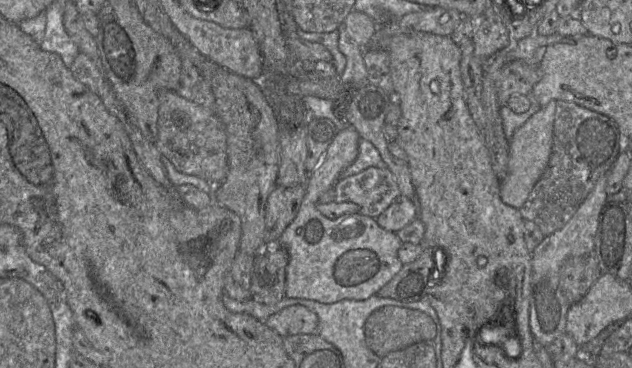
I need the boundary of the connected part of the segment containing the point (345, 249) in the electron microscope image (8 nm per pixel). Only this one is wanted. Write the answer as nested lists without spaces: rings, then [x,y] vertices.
[[[350,125],[338,131],[319,165],[308,174],[300,209],[275,244],[284,248],[289,256],[286,266],[285,297],[309,299],[324,304],[344,299],[365,300],[377,294],[403,265],[397,254],[402,244],[401,240],[396,233],[381,228],[375,218],[360,213],[344,213],[335,219],[329,219],[316,208],[320,195],[333,187],[341,172],[356,159],[360,138],[357,130]]]

